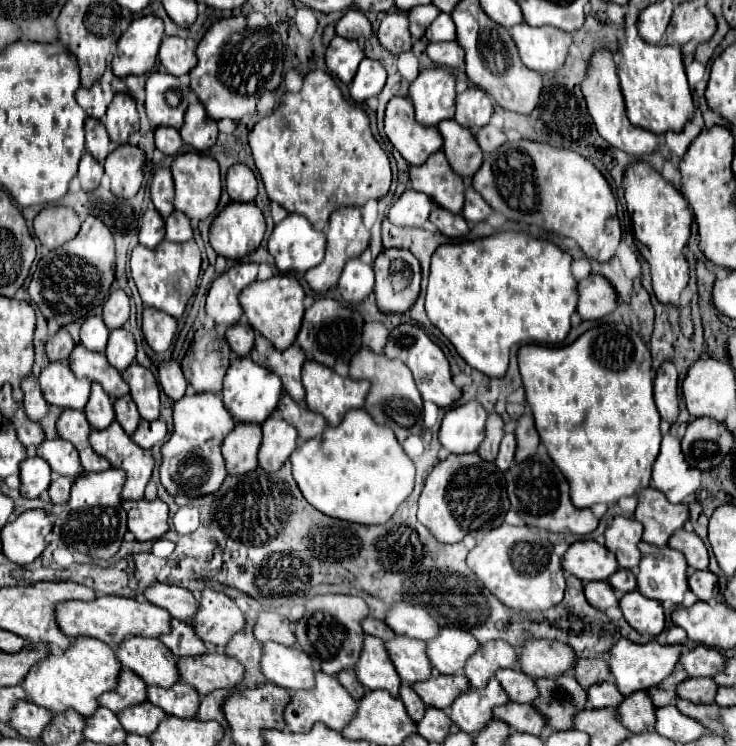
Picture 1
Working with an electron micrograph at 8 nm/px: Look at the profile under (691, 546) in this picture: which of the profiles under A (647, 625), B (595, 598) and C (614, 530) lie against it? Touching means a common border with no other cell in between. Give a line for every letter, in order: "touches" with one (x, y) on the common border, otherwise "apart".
A: apart
B: apart
C: apart

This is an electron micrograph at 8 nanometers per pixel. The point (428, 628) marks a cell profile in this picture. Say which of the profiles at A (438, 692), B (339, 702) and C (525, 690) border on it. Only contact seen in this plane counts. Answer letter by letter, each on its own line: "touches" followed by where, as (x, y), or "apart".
A: apart
B: apart
C: apart

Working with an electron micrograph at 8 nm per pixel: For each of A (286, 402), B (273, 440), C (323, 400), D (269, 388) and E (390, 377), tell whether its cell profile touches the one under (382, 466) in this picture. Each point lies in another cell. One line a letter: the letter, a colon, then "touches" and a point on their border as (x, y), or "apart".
A: touches (314, 437)
B: touches (293, 451)
C: touches (344, 416)
D: apart
E: touches (382, 425)

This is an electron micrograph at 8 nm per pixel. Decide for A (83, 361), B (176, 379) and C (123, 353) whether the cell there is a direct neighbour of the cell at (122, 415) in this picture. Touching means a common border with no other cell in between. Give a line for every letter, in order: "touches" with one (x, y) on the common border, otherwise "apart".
A: touches (121, 395)
B: apart
C: apart

